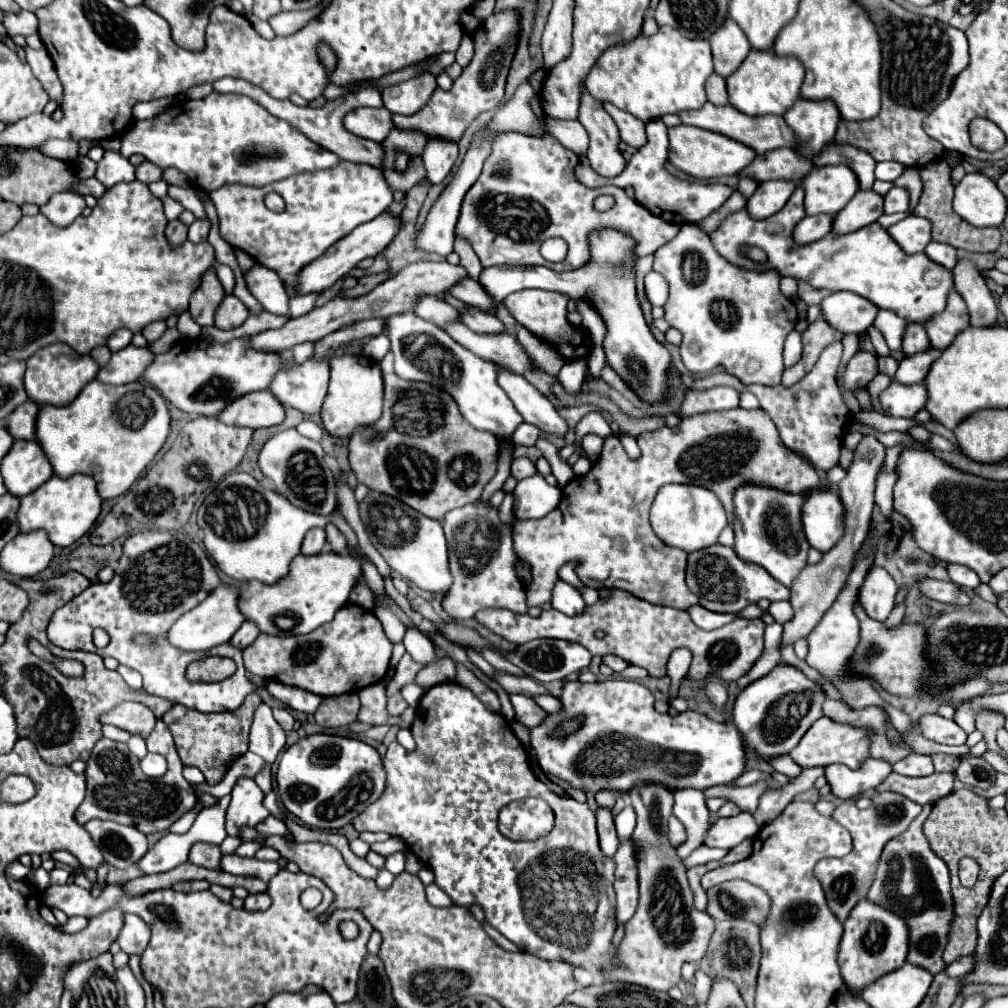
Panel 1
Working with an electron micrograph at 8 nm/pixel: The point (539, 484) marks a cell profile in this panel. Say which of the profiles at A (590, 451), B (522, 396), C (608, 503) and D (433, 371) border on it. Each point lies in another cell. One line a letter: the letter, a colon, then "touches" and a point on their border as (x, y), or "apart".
A: apart
B: apart
C: touches (546, 514)
D: apart

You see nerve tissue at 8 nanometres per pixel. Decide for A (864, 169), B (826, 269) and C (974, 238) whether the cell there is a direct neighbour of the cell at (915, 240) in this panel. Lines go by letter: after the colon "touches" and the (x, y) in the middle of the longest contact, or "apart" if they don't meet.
A: apart
B: touches (900, 246)
C: touches (930, 223)

